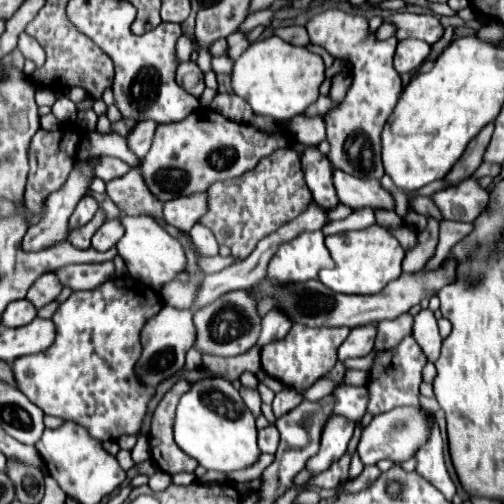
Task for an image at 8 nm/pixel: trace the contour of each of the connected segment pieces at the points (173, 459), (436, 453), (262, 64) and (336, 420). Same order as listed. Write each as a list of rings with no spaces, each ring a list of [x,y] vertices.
[[[178,380],[160,400],[160,404],[154,410],[152,418],[152,428],[150,428],[150,454],[152,460],[158,464],[160,470],[168,474],[178,474],[178,472],[194,472],[196,470],[196,460],[192,460],[188,454],[180,452],[174,444],[172,436],[172,424],[176,416],[176,404],[184,392],[188,392],[188,386],[192,386],[186,380]]]
[[[434,424],[430,440],[424,444],[424,448],[416,452],[416,460],[418,460],[416,472],[424,476],[432,486],[436,486],[444,494],[444,498],[450,502],[456,494],[456,486],[446,472],[446,464],[442,456],[442,436],[438,430],[438,424]]]
[[[270,36],[270,38],[264,38],[264,40],[250,44],[248,50],[236,60],[234,72],[232,72],[232,90],[240,98],[246,98],[256,114],[272,116],[276,122],[284,122],[284,120],[290,120],[290,118],[302,114],[312,102],[318,100],[320,84],[324,82],[324,70],[326,70],[324,60],[318,54],[310,52],[308,48],[292,46],[278,36]]]
[[[332,416],[332,420],[326,422],[326,428],[322,432],[320,452],[308,460],[306,468],[312,474],[326,470],[332,462],[336,462],[346,452],[352,432],[354,432],[352,420],[344,420],[344,416]]]

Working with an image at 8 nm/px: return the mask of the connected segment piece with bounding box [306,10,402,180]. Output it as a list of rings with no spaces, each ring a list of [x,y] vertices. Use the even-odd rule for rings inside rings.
[[[326,10],[322,14],[316,14],[308,22],[306,30],[312,44],[320,44],[334,58],[350,60],[352,64],[354,82],[344,102],[324,116],[328,130],[326,138],[332,146],[328,158],[336,168],[350,176],[364,180],[380,180],[384,176],[384,166],[380,158],[380,134],[402,92],[400,76],[392,66],[396,40],[388,38],[384,42],[378,42],[374,36],[368,36],[368,20],[364,16],[346,14],[340,10]]]

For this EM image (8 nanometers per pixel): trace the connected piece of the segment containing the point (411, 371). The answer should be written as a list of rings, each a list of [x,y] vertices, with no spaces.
[[[412,336],[404,338],[394,350],[390,350],[390,354],[378,352],[376,362],[370,370],[370,382],[368,382],[368,390],[370,390],[370,404],[368,404],[368,412],[372,414],[382,414],[388,412],[396,406],[420,406],[418,402],[418,386],[422,384],[422,368],[426,364],[426,356],[420,350],[420,346],[416,344],[416,340]]]

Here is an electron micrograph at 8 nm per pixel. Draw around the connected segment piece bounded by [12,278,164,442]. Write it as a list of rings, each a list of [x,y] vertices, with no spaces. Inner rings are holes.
[[[110,278],[94,290],[72,292],[70,298],[60,304],[58,312],[52,318],[56,324],[54,344],[42,354],[20,356],[14,360],[12,368],[18,380],[20,392],[24,392],[44,414],[58,416],[62,420],[74,420],[76,424],[82,424],[84,428],[88,428],[88,432],[96,440],[102,440],[102,442],[118,440],[124,434],[136,434],[148,410],[148,402],[156,394],[154,388],[144,388],[144,384],[136,380],[136,374],[134,374],[136,348],[140,356],[142,352],[140,332],[146,320],[152,318],[162,306],[164,306],[164,300],[158,290],[146,288],[140,282],[134,282],[132,278]],[[120,316],[124,316],[122,318],[124,324],[110,324],[110,322],[116,322],[116,318]]]

